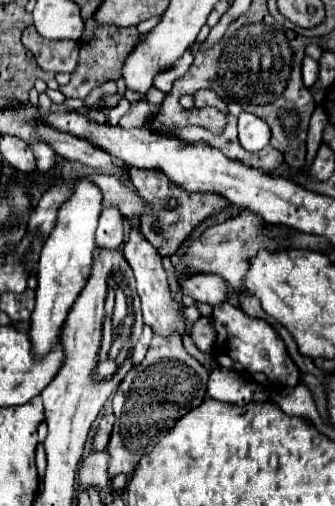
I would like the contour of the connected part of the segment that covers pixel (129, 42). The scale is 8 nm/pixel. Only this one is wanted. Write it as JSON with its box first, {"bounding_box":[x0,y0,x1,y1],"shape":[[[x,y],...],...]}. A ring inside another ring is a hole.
{"bounding_box":[60,18,138,100],"shape":[[[94,18],[86,20],[86,30],[80,38],[80,62],[78,68],[72,72],[72,80],[68,86],[60,86],[60,92],[66,98],[80,98],[84,100],[88,92],[106,80],[118,80],[122,76],[122,66],[126,56],[130,54],[134,42],[138,40],[136,28],[118,28],[118,26],[102,26]]]}

